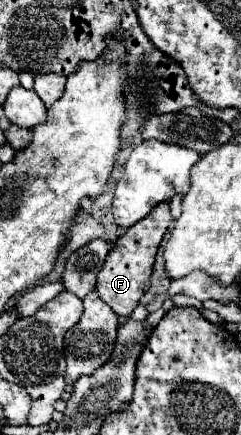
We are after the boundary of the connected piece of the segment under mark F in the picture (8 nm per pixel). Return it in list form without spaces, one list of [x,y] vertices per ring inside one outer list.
[[[161,204],[161,206],[157,206],[157,210],[153,210],[153,214],[149,214],[149,218],[143,218],[141,222],[137,222],[137,226],[129,228],[113,244],[113,248],[105,260],[105,266],[97,276],[95,292],[107,306],[111,306],[111,310],[117,316],[129,318],[131,312],[135,310],[135,306],[139,304],[139,300],[143,298],[145,290],[149,288],[149,278],[153,274],[155,256],[157,256],[157,250],[161,246],[161,240],[163,240],[167,228],[169,228],[169,222],[171,222],[169,204]]]

